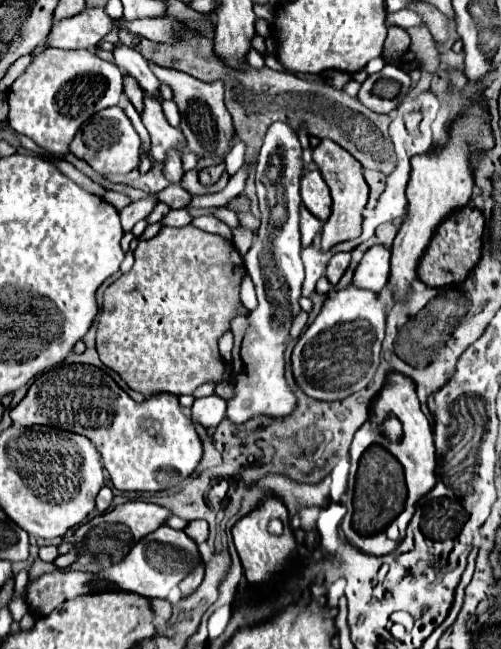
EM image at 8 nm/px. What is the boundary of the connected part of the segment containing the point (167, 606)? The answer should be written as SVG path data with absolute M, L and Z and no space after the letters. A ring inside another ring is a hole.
M150 599L155 616L161 621L168 622L172 615L172 605L164 599Z

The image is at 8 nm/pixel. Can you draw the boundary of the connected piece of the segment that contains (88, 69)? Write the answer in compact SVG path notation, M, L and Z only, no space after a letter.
M46 48L42 54L34 56L34 62L26 68L22 76L16 78L16 82L8 90L8 124L18 134L24 134L32 138L38 146L42 146L48 152L54 154L66 154L68 144L72 142L76 130L98 110L116 106L122 96L122 74L116 64L104 62L90 50L60 50L60 48Z

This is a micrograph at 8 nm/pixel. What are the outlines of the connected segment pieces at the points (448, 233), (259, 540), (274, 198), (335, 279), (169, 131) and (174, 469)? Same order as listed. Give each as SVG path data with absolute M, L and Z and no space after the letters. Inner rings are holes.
M462 208L456 214L452 214L440 228L436 230L426 254L420 260L418 266L418 278L430 286L430 288L444 288L450 284L464 282L464 278L470 274L472 266L480 262L482 254L482 236L484 236L484 218L480 210Z
M268 498L268 500L264 500L264 504L260 508L256 508L254 512L250 512L242 520L238 520L236 526L232 528L234 544L236 544L238 556L242 560L244 576L246 576L248 584L252 584L252 586L266 584L274 574L286 570L290 566L290 562L294 560L294 556L296 556L296 540L289 518L290 516L286 512L284 504L278 498ZM274 518L278 518L278 520L282 520L283 522L284 531L281 535L272 535L268 532L268 524Z
M274 122L264 138L264 146L258 156L256 166L256 188L258 188L258 200L260 200L260 228L256 232L256 238L250 246L250 250L244 254L244 266L250 274L256 296L258 296L258 308L244 316L238 316L232 320L232 334L234 334L234 350L232 350L232 384L234 384L234 396L228 400L226 418L232 424L244 424L252 418L266 416L266 418L286 418L296 408L296 396L288 388L284 380L284 352L286 352L286 340L290 334L292 320L300 312L300 296L302 296L302 282L304 282L304 266L300 260L300 176L302 176L302 146L298 136L292 132L292 128L284 122Z
M340 252L340 254L336 254L336 256L330 260L328 270L326 270L326 278L328 278L328 282L330 282L332 286L336 286L336 284L340 282L340 278L342 278L342 274L346 272L348 264L350 264L350 254L348 254L348 252Z
M144 96L144 112L142 122L146 130L150 132L150 154L156 162L164 162L168 150L184 150L184 136L178 128L172 128L162 112L162 106L158 100Z
M64 364L52 368L38 376L30 386L22 402L10 410L10 418L20 426L48 424L74 434L86 436L96 448L102 448L104 468L110 474L110 480L116 490L122 492L158 492L176 482L176 478L188 478L202 458L202 442L194 430L190 418L182 414L182 406L174 394L156 394L142 404L134 402L106 372L88 364ZM146 416L154 420L154 428L146 426Z

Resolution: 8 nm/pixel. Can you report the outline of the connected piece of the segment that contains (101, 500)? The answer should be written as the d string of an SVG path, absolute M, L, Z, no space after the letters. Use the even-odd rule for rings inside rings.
M104 486L104 488L98 492L98 498L96 498L96 508L98 508L100 512L106 512L106 510L110 508L110 504L112 504L112 498L114 498L112 490L110 490L108 486Z

